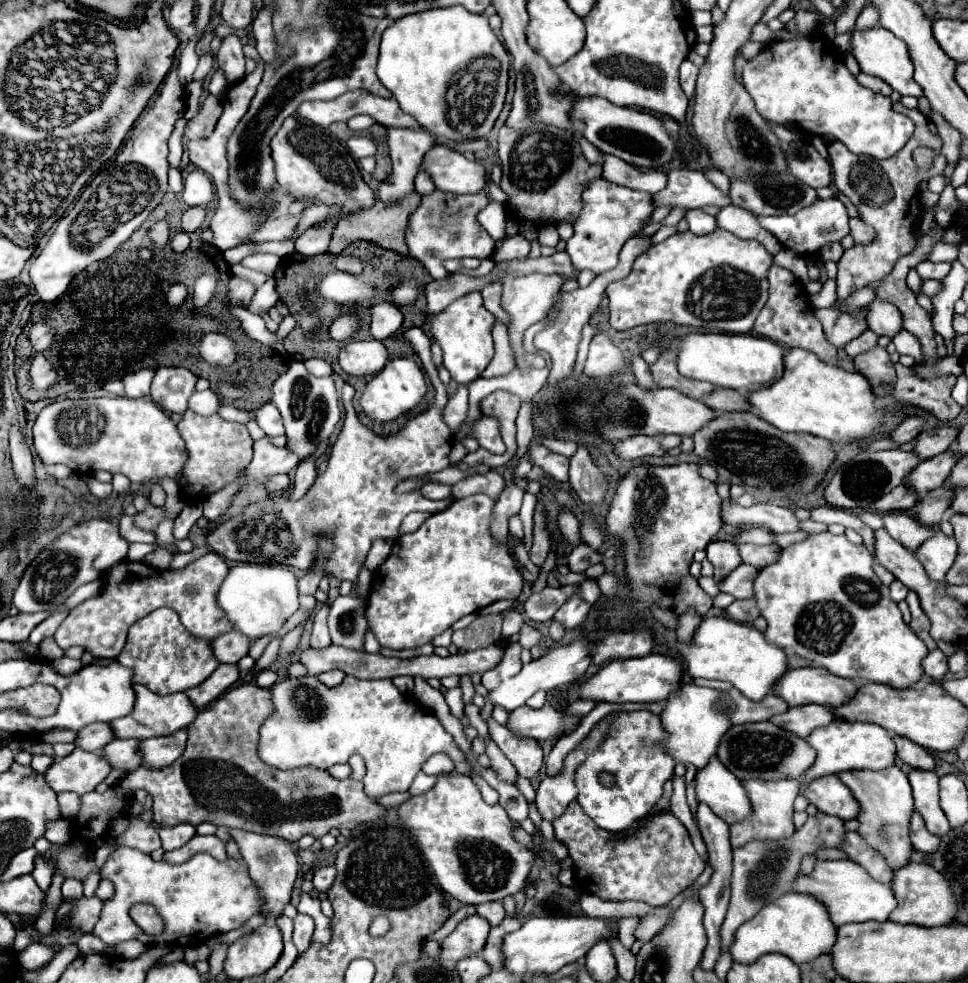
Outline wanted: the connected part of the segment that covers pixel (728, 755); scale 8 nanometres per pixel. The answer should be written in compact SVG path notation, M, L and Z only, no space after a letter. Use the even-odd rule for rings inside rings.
M771 722L741 724L733 726L721 740L717 758L739 778L739 780L785 780L799 778L815 762L815 750L807 744L805 738L783 730Z

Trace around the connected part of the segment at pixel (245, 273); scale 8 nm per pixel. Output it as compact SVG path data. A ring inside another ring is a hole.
M235 264L231 266L231 271L235 275L238 274L242 278L245 278L246 280L249 280L252 282L257 288L261 286L266 280L267 277L264 274L261 274L260 272L248 269L240 264Z

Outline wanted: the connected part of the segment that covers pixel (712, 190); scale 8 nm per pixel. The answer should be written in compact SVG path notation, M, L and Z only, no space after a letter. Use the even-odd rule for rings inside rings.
M677 168L669 170L669 182L663 190L653 194L653 206L669 208L703 208L717 204L719 208L731 204L729 196L719 192L699 170Z

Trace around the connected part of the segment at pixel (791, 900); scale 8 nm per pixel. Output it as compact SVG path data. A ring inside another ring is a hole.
M791 892L789 896L781 896L781 900L767 904L753 920L745 922L737 930L735 942L731 946L731 956L737 962L749 964L763 954L781 952L789 956L795 964L803 964L813 962L821 954L831 952L835 940L837 940L837 926L831 922L825 904L811 894Z

